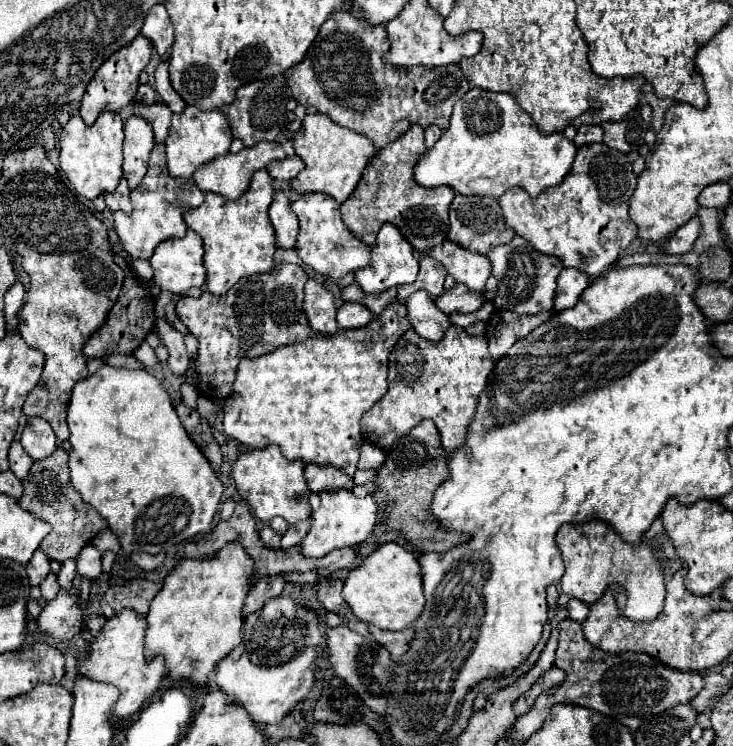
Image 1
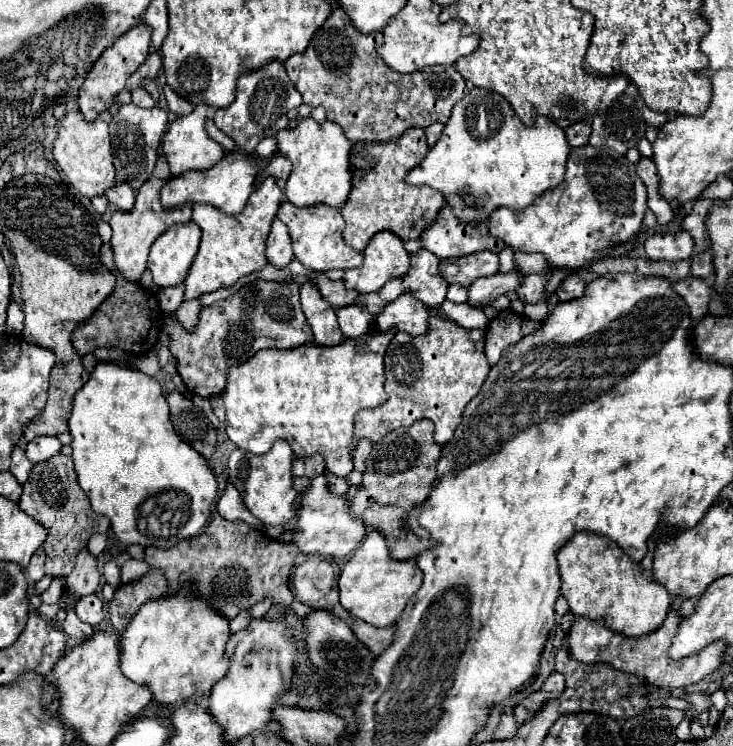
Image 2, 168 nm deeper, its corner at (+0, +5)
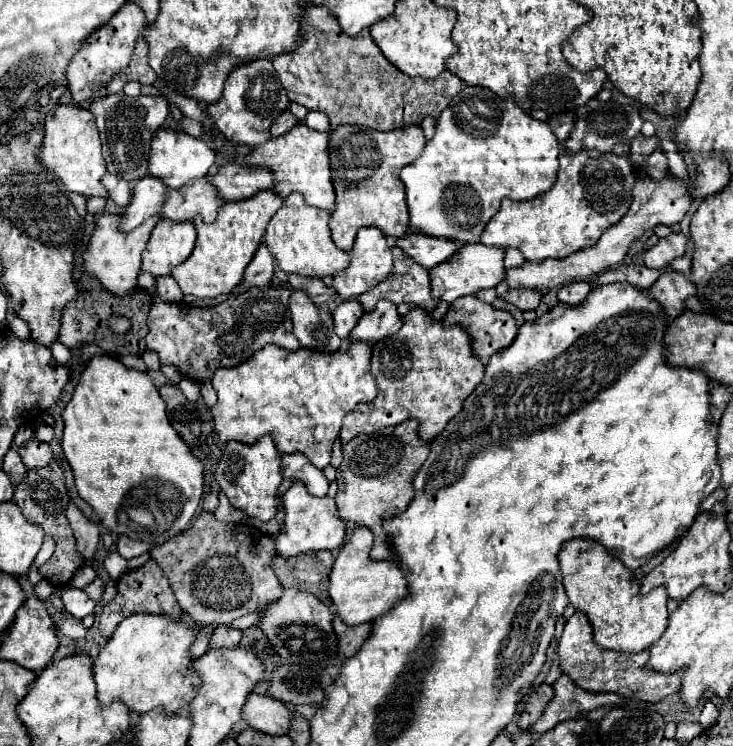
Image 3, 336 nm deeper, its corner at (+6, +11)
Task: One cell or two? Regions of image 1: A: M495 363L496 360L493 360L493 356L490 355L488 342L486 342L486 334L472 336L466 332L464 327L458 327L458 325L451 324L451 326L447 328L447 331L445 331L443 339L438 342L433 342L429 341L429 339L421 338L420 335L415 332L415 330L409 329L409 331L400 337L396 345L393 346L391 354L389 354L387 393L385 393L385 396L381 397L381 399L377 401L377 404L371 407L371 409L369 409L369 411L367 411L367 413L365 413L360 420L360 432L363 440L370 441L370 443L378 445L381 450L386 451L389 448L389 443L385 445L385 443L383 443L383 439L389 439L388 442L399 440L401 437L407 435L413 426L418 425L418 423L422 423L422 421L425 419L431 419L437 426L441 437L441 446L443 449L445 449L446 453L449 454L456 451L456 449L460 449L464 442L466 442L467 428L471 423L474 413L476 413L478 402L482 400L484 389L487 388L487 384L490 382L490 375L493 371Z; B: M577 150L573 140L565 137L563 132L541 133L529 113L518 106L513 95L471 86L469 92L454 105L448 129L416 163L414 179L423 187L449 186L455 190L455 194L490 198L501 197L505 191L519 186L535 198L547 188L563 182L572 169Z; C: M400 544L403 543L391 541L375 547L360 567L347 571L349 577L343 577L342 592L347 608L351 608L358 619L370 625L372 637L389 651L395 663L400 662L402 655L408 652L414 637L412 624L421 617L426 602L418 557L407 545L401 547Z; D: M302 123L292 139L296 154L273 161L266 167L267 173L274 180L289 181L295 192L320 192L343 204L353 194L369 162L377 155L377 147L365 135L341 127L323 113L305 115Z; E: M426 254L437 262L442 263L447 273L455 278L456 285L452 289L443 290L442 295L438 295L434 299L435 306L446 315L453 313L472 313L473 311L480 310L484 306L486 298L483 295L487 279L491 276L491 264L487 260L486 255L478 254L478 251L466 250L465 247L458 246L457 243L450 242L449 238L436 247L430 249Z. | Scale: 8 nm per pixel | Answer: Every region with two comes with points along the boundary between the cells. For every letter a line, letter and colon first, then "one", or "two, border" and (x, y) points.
A: one
B: one
C: two, border (370, 626), (374, 625), (388, 630), (401, 630), (409, 626), (411, 627)
D: two, border (296, 154), (304, 163), (304, 166), (290, 182)
E: two, border (456, 283), (464, 284), (470, 291), (482, 292)

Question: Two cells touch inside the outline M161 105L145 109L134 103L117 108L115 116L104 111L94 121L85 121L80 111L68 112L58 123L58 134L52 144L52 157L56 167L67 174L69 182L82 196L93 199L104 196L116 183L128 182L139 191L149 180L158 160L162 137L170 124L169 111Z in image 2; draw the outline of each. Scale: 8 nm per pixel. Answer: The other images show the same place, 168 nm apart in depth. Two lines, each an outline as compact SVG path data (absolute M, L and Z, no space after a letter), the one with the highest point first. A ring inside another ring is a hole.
M134 103L117 108L115 116L109 121L109 135L113 153L116 179L128 182L134 191L139 191L143 183L149 180L158 160L162 137L170 124L169 111L161 105L145 109Z
M80 111L68 112L58 123L58 134L52 144L51 160L62 173L67 174L69 182L81 195L90 199L104 196L107 189L116 186L118 182L108 129L111 118L110 112L104 111L94 121L85 121Z

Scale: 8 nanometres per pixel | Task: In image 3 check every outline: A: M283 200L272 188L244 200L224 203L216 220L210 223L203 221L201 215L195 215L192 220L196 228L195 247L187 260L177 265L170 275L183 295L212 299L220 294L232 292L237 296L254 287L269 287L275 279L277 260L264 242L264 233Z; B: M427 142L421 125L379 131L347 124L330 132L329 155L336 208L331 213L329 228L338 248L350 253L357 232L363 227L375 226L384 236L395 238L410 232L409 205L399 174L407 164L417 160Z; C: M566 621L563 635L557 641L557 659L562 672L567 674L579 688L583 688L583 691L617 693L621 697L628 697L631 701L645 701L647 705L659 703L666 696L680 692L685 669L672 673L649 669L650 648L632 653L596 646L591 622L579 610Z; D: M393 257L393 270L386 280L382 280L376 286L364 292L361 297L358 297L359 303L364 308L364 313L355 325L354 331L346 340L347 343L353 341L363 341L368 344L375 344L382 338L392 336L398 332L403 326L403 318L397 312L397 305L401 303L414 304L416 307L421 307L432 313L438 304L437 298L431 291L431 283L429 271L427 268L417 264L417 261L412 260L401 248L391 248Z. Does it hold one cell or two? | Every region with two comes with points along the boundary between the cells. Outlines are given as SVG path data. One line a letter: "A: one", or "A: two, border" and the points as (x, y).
A: two, border (263, 241), (259, 244), (250, 262), (244, 268), (242, 278), (233, 289), (233, 292)
B: one
C: one
D: two, border (396, 305), (390, 299), (384, 298), (373, 308), (364, 311)

